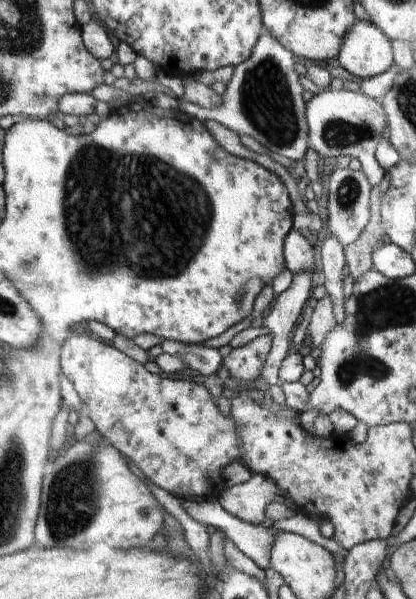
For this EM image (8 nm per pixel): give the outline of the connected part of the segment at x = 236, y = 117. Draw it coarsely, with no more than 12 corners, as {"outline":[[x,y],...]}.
{"outline":[[264,31],[219,107],[199,121],[303,159],[309,131],[295,56]]}

